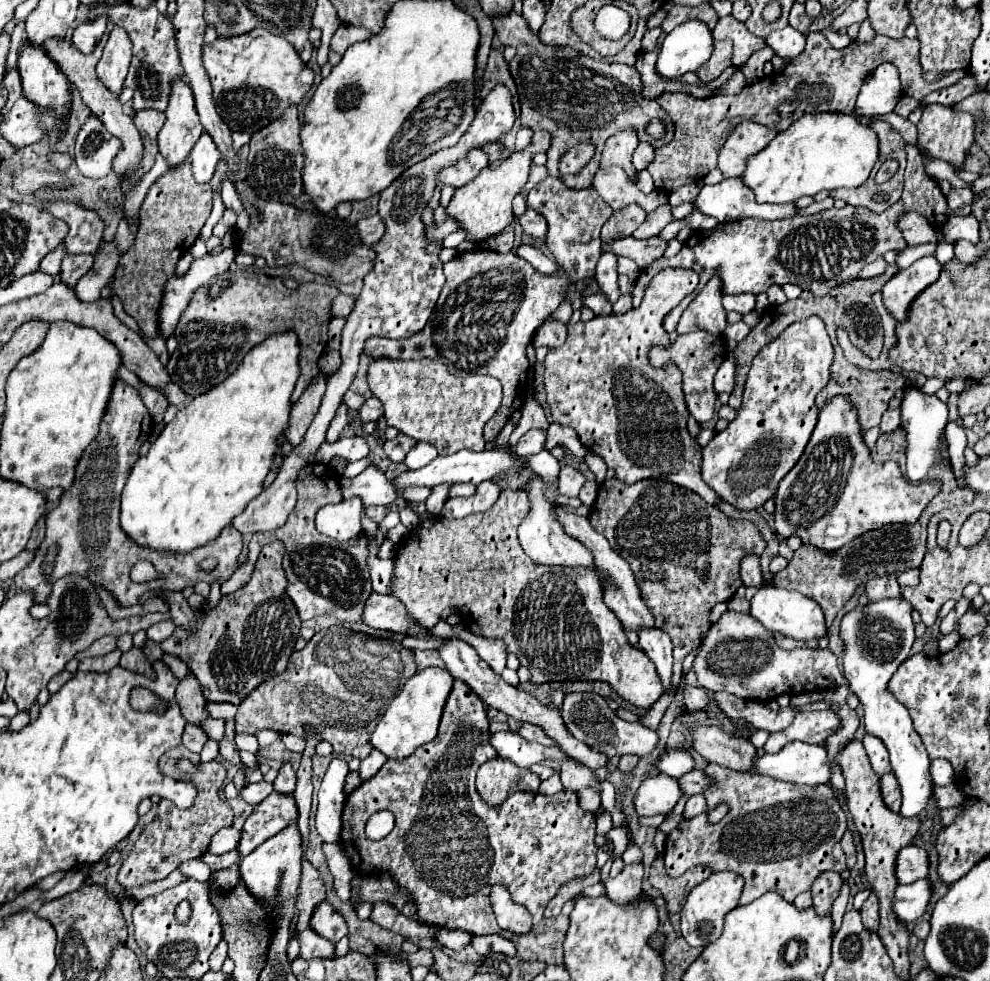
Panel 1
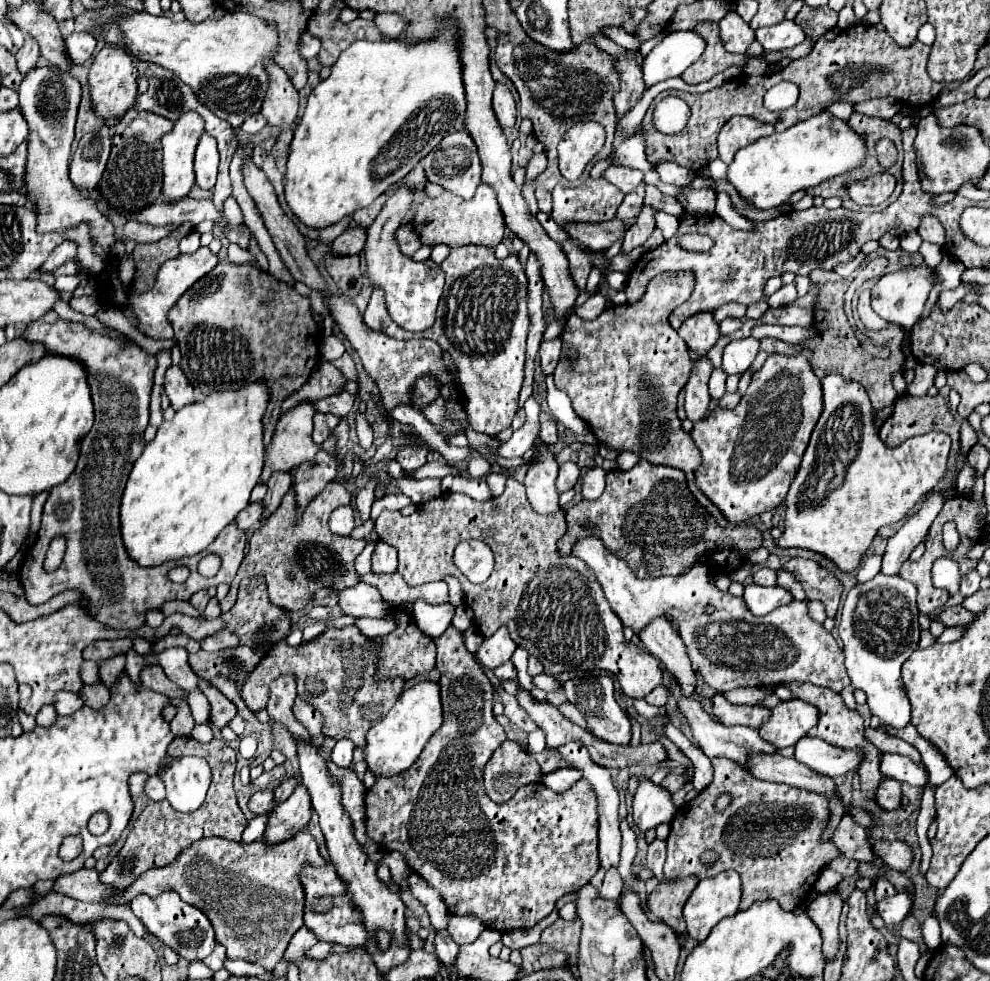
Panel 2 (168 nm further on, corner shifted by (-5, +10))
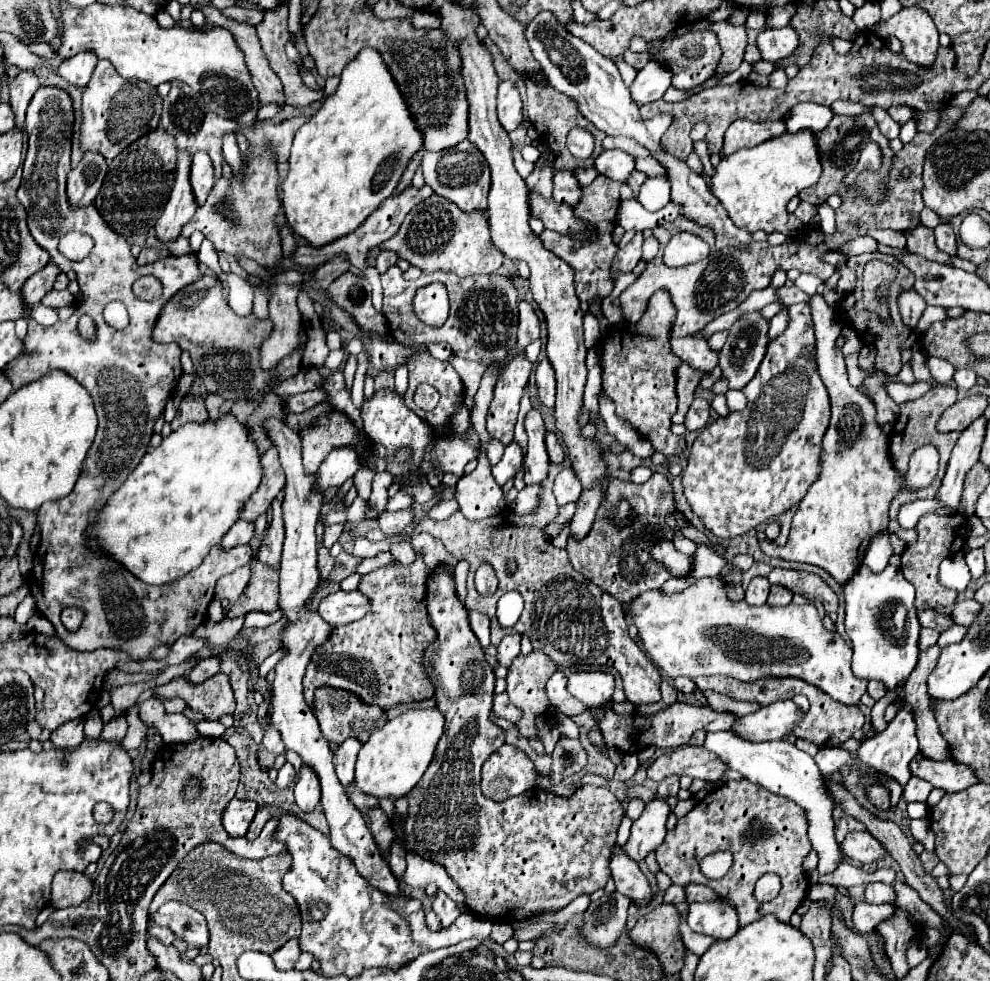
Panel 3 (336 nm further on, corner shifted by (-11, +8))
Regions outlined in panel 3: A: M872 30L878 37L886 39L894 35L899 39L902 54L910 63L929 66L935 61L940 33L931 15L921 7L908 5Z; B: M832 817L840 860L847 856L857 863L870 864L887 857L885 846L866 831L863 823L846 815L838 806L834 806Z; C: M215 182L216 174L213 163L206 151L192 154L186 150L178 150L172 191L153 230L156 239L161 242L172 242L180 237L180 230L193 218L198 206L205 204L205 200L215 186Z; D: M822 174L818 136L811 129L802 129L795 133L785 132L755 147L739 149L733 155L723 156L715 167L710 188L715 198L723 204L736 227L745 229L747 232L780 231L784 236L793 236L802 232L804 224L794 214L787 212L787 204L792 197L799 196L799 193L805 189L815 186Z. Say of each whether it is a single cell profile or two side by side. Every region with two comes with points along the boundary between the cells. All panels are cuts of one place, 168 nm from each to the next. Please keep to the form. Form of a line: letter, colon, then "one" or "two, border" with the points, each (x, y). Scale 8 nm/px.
A: one
B: two, border (865, 830), (852, 831), (843, 839), (841, 847), (846, 855)
C: two, border (192, 154), (189, 179), (197, 206)
D: one

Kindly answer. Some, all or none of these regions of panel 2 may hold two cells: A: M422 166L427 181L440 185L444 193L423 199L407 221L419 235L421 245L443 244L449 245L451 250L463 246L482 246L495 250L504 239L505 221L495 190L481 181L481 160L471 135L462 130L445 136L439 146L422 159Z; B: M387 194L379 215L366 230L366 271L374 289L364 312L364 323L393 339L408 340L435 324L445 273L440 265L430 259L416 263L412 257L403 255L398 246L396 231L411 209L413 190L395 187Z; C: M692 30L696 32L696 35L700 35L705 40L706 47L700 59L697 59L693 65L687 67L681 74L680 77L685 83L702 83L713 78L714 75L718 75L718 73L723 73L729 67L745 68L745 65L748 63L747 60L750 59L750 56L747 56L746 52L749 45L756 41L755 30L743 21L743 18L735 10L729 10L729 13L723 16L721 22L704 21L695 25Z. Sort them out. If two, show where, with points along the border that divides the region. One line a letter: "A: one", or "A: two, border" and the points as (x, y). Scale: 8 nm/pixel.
A: two, border (481, 182), (469, 199), (464, 199), (448, 191), (444, 192)
B: two, border (374, 287), (378, 286), (381, 289), (389, 316), (400, 326), (415, 335)
C: two, border (718, 23), (722, 46), (728, 52), (745, 54)

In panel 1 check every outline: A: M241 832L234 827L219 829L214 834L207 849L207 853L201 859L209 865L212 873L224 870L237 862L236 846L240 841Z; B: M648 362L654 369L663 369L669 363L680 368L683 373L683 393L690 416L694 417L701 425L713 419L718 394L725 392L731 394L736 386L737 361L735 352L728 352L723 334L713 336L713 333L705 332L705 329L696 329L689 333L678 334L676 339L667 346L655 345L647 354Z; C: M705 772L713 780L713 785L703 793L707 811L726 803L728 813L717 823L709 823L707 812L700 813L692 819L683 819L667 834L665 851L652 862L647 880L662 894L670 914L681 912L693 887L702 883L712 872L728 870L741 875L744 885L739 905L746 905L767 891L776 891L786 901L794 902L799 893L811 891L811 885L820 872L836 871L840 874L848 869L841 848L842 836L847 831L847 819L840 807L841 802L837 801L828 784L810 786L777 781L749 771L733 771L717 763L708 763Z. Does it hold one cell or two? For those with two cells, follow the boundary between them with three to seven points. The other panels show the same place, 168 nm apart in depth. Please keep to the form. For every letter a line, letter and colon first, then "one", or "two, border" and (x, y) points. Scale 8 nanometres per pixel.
A: two, border (234, 850), (217, 854), (207, 852)
B: two, border (729, 352), (713, 377), (713, 389), (717, 394)
C: two, border (663, 854), (665, 870), (671, 876), (678, 876), (698, 864), (704, 864), (713, 871)

